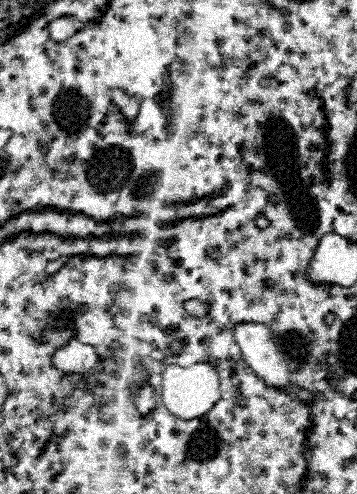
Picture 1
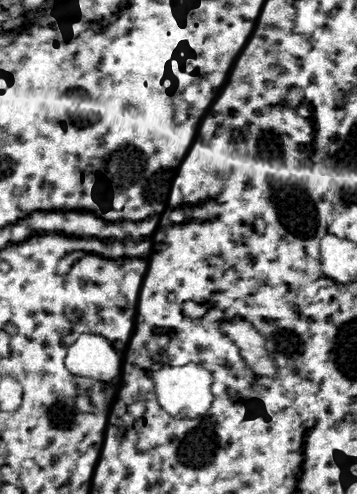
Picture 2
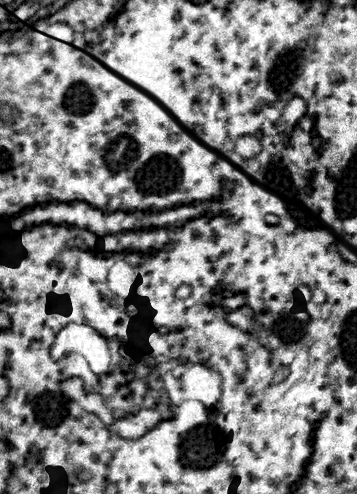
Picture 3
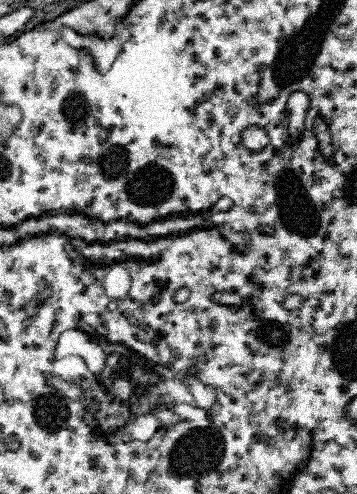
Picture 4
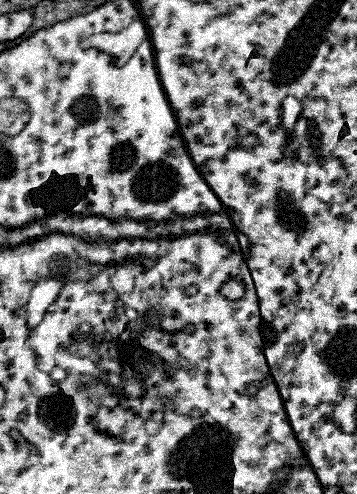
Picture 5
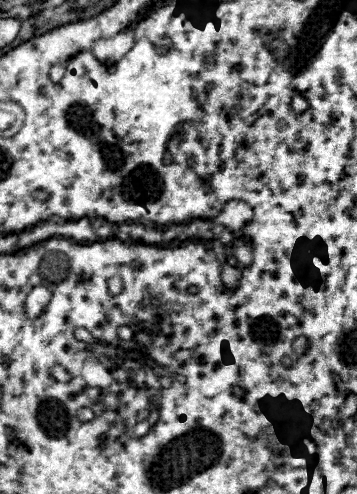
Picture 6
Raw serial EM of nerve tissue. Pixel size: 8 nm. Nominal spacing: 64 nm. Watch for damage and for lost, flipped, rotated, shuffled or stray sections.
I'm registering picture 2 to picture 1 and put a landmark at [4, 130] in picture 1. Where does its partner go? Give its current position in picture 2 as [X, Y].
[12, 128]

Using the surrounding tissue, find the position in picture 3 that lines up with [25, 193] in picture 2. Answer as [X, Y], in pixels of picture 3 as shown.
[23, 184]

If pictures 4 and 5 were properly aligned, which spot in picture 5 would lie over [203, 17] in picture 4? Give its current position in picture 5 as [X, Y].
[194, 20]

